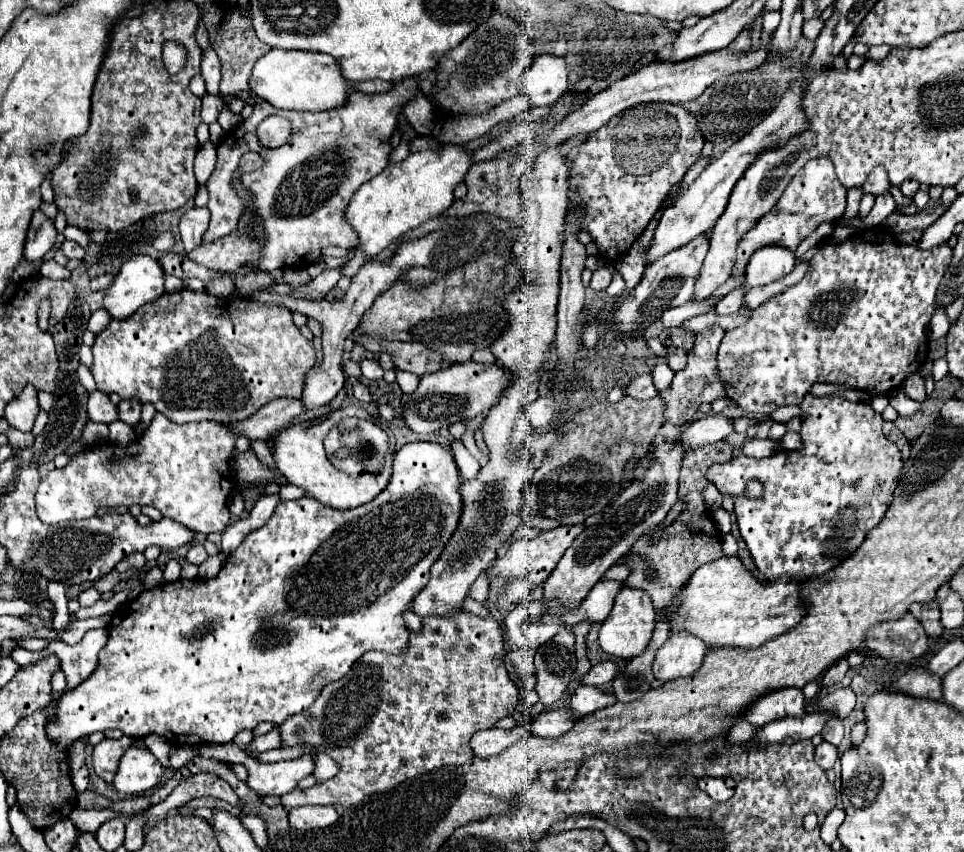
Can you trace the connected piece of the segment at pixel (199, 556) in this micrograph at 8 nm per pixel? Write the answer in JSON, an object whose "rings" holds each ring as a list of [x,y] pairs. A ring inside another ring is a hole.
{"rings":[[[196,543],[196,545],[192,545],[190,549],[188,549],[188,553],[186,553],[186,559],[190,561],[190,563],[194,563],[194,565],[200,565],[200,563],[204,563],[206,561],[206,549],[204,549],[204,545],[202,543]]]}

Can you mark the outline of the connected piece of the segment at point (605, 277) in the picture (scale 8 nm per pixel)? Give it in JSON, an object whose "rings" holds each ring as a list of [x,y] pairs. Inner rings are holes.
{"rings":[[[602,267],[602,269],[596,269],[594,275],[592,275],[592,281],[590,281],[590,287],[594,291],[604,291],[612,281],[612,269],[608,267]]]}

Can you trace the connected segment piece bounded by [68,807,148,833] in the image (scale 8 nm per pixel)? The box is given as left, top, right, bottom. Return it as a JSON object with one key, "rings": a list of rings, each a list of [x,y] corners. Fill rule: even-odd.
{"rings":[[[76,807],[76,809],[72,809],[70,811],[70,815],[68,815],[68,819],[74,823],[74,827],[82,833],[94,833],[106,819],[112,819],[112,817],[134,817],[134,815],[146,815],[148,813],[148,809],[142,809],[142,811],[138,811],[138,813],[122,813],[122,811],[114,811],[114,809],[104,809],[104,807],[100,807],[100,809],[80,809],[80,807]]]}

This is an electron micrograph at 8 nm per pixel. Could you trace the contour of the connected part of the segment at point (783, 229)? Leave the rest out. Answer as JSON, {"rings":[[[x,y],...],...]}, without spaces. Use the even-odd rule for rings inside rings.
{"rings":[[[830,157],[810,159],[792,177],[778,205],[774,205],[774,209],[766,213],[766,217],[762,217],[762,221],[758,221],[758,225],[754,225],[754,229],[750,229],[750,233],[746,233],[746,237],[742,237],[742,241],[738,243],[738,259],[734,275],[744,273],[744,265],[748,263],[750,255],[758,251],[762,245],[782,245],[782,247],[786,245],[786,249],[796,251],[800,241],[804,241],[820,223],[824,221],[836,223],[842,217],[844,209],[846,209],[846,187],[838,181]]]}

